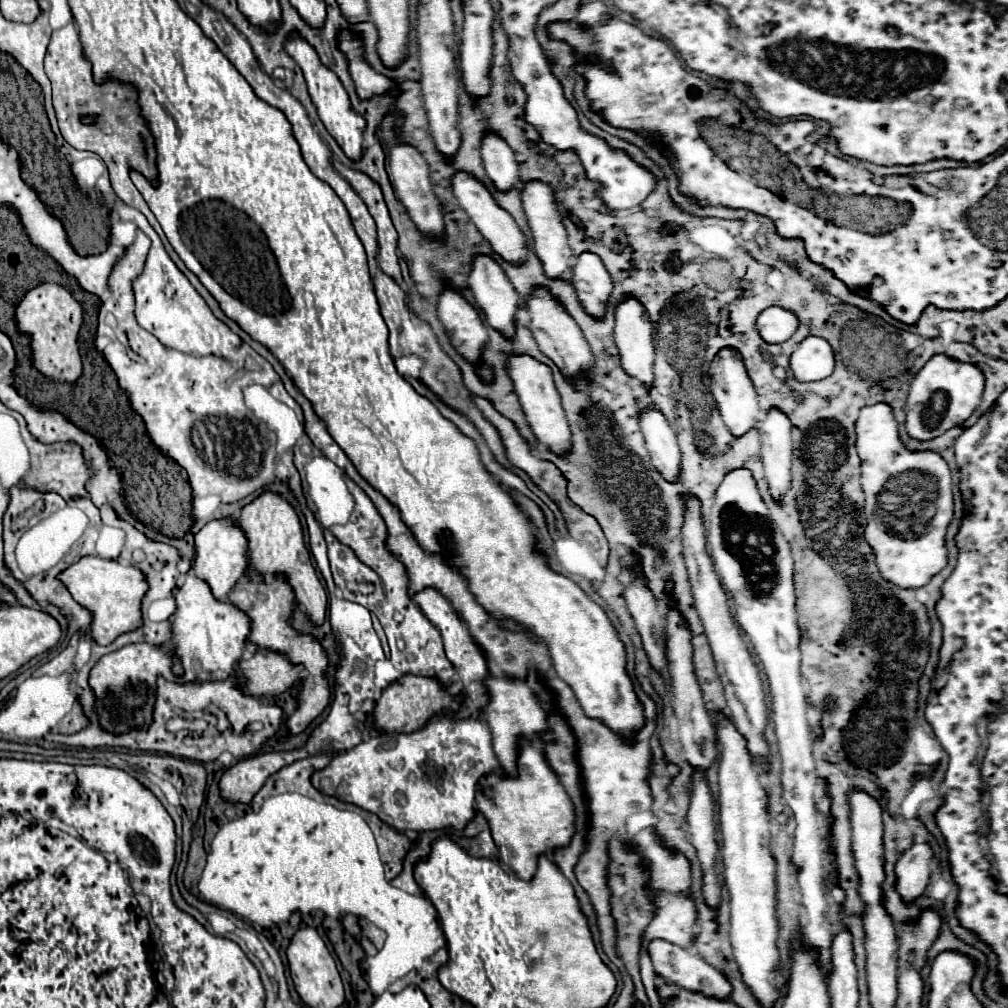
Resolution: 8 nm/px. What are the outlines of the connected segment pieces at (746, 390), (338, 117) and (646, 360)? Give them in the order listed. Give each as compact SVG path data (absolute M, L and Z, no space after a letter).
M732 348L720 350L716 360L710 364L710 378L712 378L712 388L710 388L712 396L718 404L718 410L722 414L724 424L728 426L728 430L736 438L740 438L746 432L750 432L752 428L756 428L758 422L762 420L762 412L760 412L760 406L758 406L758 394L752 386L752 380L746 374L746 368L744 368L738 352L732 350Z
M296 34L292 36L292 40L286 42L286 50L294 58L294 62L302 68L310 98L312 98L312 102L314 102L314 106L318 110L318 116L324 122L326 130L332 134L332 138L338 142L338 146L344 150L344 154L350 160L360 160L364 156L364 152L366 152L366 146L364 146L366 120L358 112L354 112L354 108L350 104L350 98L348 98L346 90L344 90L342 82L338 80L338 76L334 72L330 72L326 66L322 66L322 62L318 60L316 50L308 42L300 40Z
M628 298L626 302L616 306L614 340L620 350L620 364L624 372L642 386L644 394L648 394L654 384L654 338L652 338L652 324L648 320L648 314L636 298Z

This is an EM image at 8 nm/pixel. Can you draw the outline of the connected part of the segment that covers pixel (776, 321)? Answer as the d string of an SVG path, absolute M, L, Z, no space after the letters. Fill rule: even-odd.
M770 306L764 312L760 312L756 320L756 330L768 344L780 344L786 342L798 328L798 318L784 308Z

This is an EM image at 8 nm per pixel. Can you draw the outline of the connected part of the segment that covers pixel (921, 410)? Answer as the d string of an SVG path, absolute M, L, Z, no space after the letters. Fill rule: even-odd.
M936 354L916 374L910 384L910 408L906 412L906 432L916 440L932 440L942 436L946 430L966 422L982 400L984 376L974 364L952 360L944 354Z

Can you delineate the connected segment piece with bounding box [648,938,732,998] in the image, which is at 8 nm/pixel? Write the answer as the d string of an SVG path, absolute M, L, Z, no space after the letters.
M656 938L656 940L648 942L648 954L650 954L652 966L660 978L674 982L692 992L704 992L704 994L716 996L716 998L730 998L730 992L732 992L730 982L716 968L706 964L706 960L702 960L694 950L686 950L682 946L676 946L672 942Z

